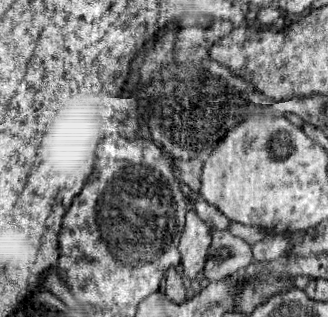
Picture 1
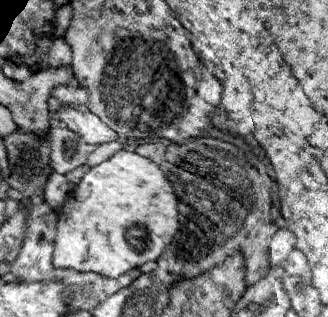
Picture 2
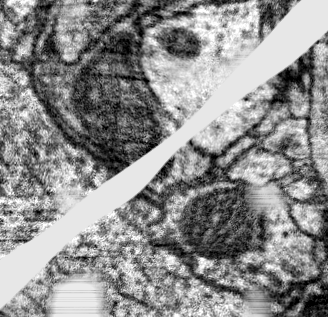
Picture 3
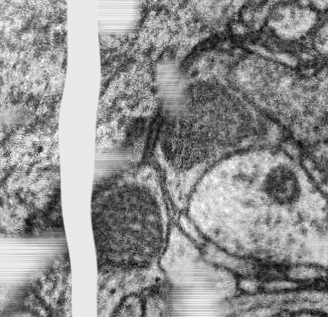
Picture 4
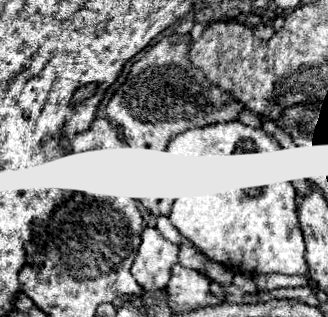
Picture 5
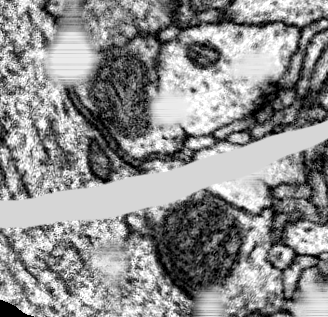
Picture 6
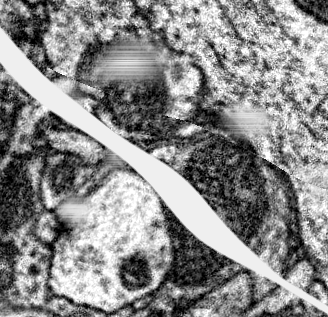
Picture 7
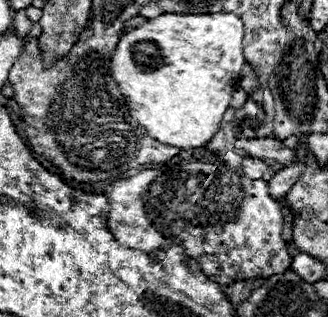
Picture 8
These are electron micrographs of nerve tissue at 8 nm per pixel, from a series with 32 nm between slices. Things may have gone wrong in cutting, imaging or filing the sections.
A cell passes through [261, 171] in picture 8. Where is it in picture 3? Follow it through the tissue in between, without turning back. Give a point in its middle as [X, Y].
[306, 188]

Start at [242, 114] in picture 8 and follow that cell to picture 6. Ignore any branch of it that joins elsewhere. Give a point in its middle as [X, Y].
[287, 167]

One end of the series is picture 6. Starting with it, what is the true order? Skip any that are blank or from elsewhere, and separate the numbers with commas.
6, 5, 4, 3, 1, 2, 7, 8

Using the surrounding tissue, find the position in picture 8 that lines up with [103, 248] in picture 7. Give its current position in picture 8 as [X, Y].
[191, 70]

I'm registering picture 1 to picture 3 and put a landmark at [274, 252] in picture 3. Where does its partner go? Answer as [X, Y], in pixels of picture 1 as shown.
[114, 281]

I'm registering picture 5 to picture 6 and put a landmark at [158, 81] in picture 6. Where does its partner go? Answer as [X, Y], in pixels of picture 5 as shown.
[197, 126]

